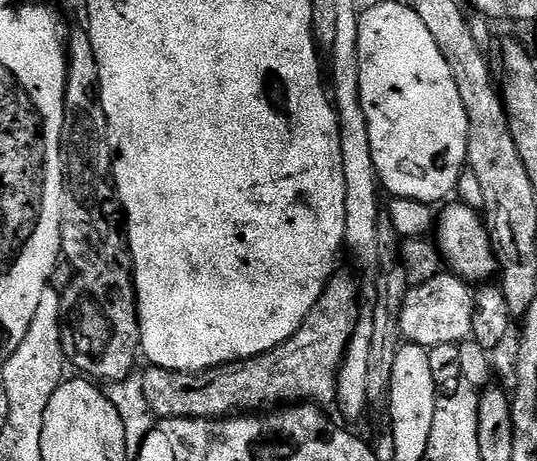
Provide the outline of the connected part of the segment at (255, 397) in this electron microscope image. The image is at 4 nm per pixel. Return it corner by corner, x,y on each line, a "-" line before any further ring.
335,271
330,281
326,284
326,291
322,297
316,302
316,306
312,306
312,310
308,314
308,318
304,318
304,322
300,326
300,330
296,334
292,334
292,338
288,338
288,342
284,342
280,346
276,346
271,352
265,352
254,357
253,360
237,360
235,364
221,364
219,368
210,368
207,372
173,372
172,370
164,370
153,366
147,367
142,372
144,395
148,398
148,404
154,412
158,420
175,420
176,418
188,418
189,420
221,420
223,418
233,417
235,414
258,414
261,408
274,408
277,404
281,406
293,406
299,402
309,402
319,406
333,405
337,401
336,386
338,385
338,371
342,365
344,354
348,350
348,342
352,338
352,334
358,325
358,317
360,309
358,309
358,280
350,272

